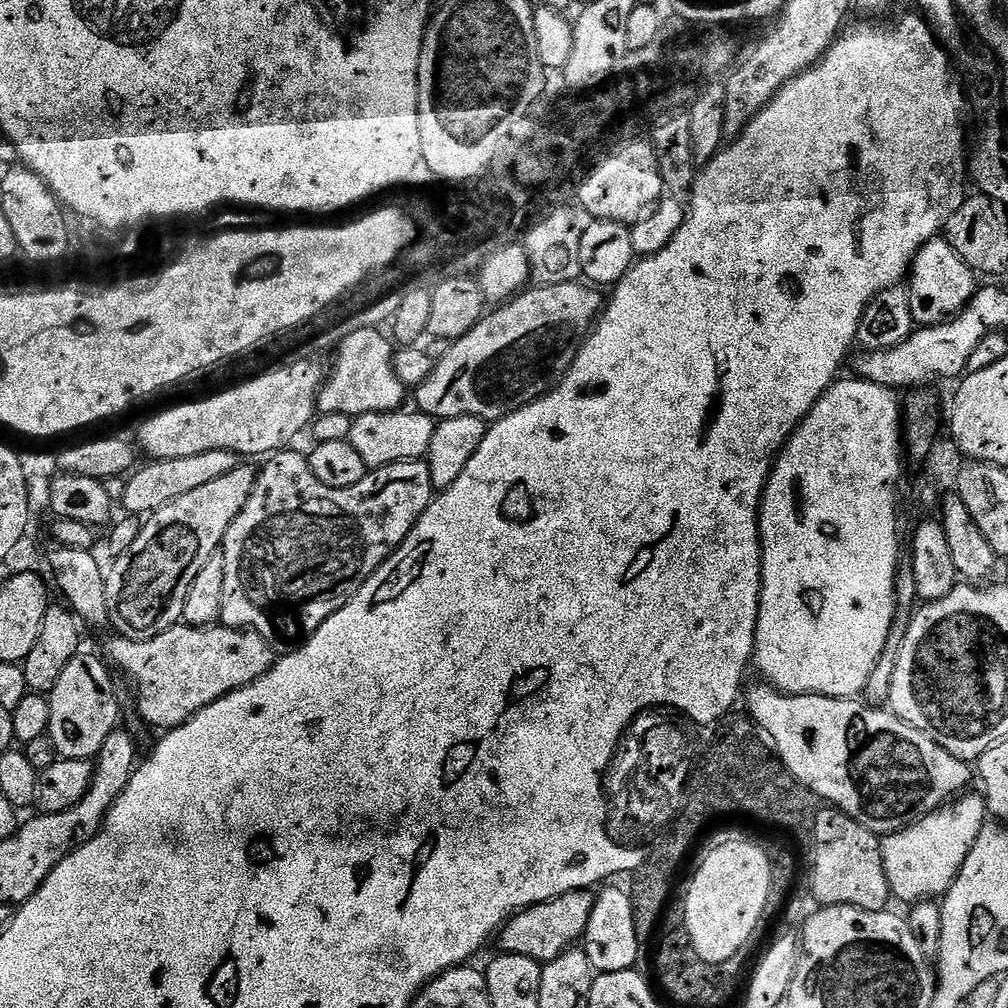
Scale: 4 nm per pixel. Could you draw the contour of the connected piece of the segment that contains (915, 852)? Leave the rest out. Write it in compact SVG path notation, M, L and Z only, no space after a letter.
M979 791L971 792L942 805L936 812L921 816L900 831L889 832L883 837L880 849L886 866L886 878L897 901L940 898L955 882L986 823L983 795Z

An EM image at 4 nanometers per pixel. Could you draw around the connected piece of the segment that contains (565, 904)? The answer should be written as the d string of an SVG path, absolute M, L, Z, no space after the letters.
M590 888L570 890L558 898L550 898L541 904L523 908L511 916L498 933L499 951L504 954L522 954L522 958L534 958L534 962L546 965L558 958L567 948L579 945L590 922L597 893Z

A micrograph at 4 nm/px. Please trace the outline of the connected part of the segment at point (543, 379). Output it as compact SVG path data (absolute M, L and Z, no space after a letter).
M584 282L541 284L529 287L527 290L513 296L511 300L499 305L495 310L489 311L484 319L477 322L467 334L462 338L453 340L450 350L446 350L444 357L433 363L430 378L426 378L426 382L422 382L422 386L414 389L414 396L416 396L415 407L437 422L449 420L450 418L462 418L463 416L477 416L483 420L495 422L501 420L504 416L509 416L511 412L517 412L522 406L533 404L535 400L551 392L560 383L560 379L568 373L568 367L574 362L576 351L580 349L584 339L592 331L592 325L596 323L602 311L602 296L600 300L599 294L595 291L599 292L595 287Z

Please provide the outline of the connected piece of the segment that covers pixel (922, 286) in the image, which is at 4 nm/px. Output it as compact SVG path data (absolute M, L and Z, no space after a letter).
M937 238L926 242L912 259L910 275L906 280L910 298L910 314L917 325L940 324L956 315L968 305L978 287L977 273L972 271L952 249L948 241Z

